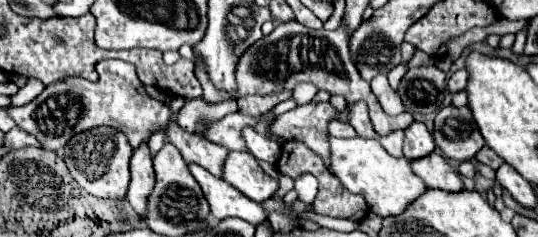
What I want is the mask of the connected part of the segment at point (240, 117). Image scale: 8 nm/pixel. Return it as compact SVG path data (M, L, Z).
M240 112L228 114L222 120L208 124L204 128L204 136L220 146L226 146L228 150L248 150L244 138L242 138L242 128L248 124L256 126L256 122L258 122L258 118L252 118L252 116L246 116Z

